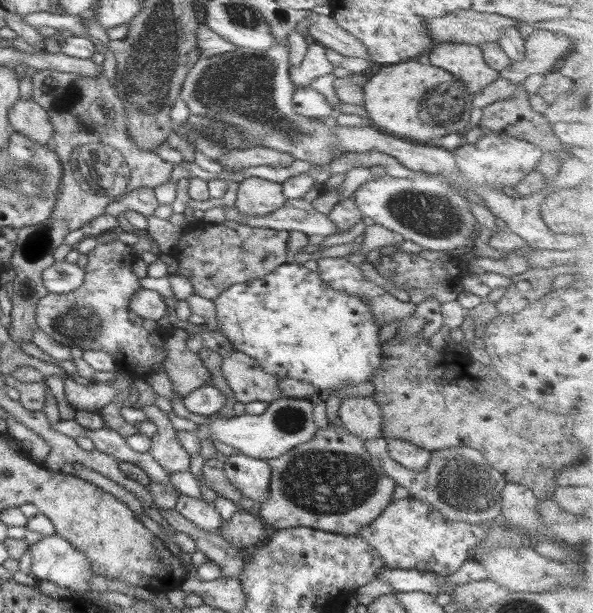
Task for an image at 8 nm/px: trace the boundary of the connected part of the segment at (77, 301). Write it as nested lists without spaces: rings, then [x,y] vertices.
[[[115,239],[108,241],[108,243],[95,245],[92,250],[86,253],[86,256],[87,263],[84,267],[84,279],[81,286],[67,294],[47,293],[43,298],[40,298],[36,304],[36,325],[61,346],[81,348],[82,351],[100,350],[108,352],[114,358],[117,369],[122,370],[129,376],[134,374],[135,377],[139,376],[145,379],[146,375],[156,371],[159,366],[162,367],[164,340],[170,333],[161,332],[162,343],[156,347],[151,345],[147,340],[149,333],[141,327],[142,318],[139,318],[126,308],[130,296],[141,288],[138,278],[131,271],[131,265],[137,256],[130,252],[127,244],[123,244],[118,240],[115,241]]]

